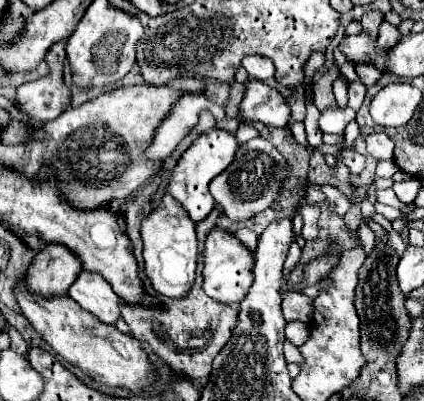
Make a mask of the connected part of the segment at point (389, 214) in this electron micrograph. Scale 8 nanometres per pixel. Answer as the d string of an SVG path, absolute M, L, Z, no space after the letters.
M376 202L374 204L374 208L377 213L383 215L390 222L394 221L395 219L399 218L402 215L402 211L400 209L386 206L379 202Z

